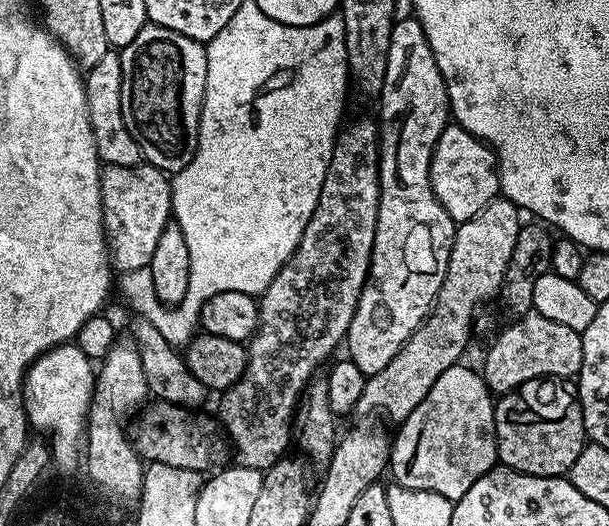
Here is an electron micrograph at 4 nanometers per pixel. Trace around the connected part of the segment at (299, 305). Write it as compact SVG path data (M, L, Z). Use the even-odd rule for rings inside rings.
M374 116L349 121L338 130L319 202L305 227L301 243L258 298L259 325L247 345L243 378L220 396L223 398L219 401L218 420L229 441L231 436L235 444L234 460L245 467L265 471L288 452L287 444L290 446L293 441L295 410L308 385L320 372L319 365L326 366L332 360L331 352L346 342L349 323L353 323L361 291L367 286L379 210L379 122Z

